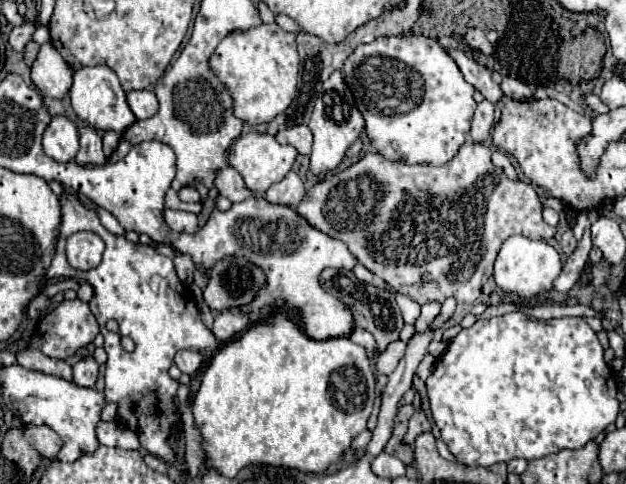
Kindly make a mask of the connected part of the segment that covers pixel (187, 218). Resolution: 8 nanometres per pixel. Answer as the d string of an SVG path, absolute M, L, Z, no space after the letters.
M164 209L164 219L172 231L184 231L184 233L196 233L198 231L198 219L194 213Z

